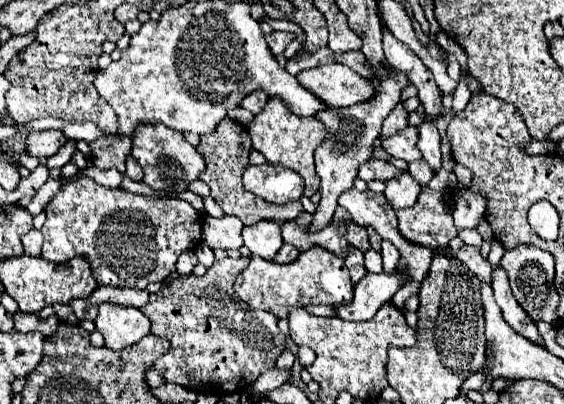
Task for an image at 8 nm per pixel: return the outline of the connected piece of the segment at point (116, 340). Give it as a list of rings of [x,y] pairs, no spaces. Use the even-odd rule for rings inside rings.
[[[99,304],[95,328],[103,334],[109,350],[121,350],[151,334],[151,322],[141,310],[117,304]]]

